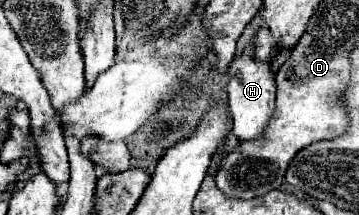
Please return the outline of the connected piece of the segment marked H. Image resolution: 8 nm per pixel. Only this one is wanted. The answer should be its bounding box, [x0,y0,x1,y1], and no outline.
[227,49,275,141]

